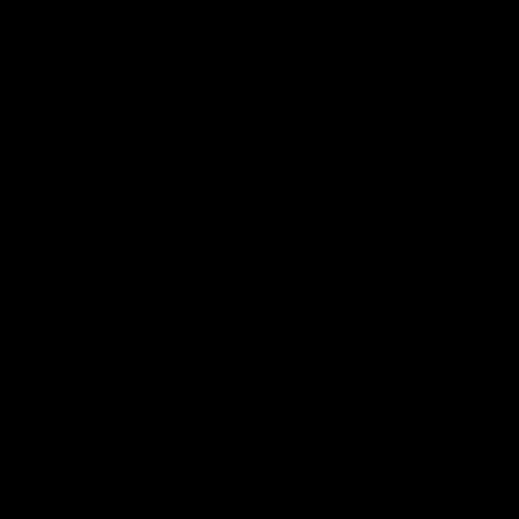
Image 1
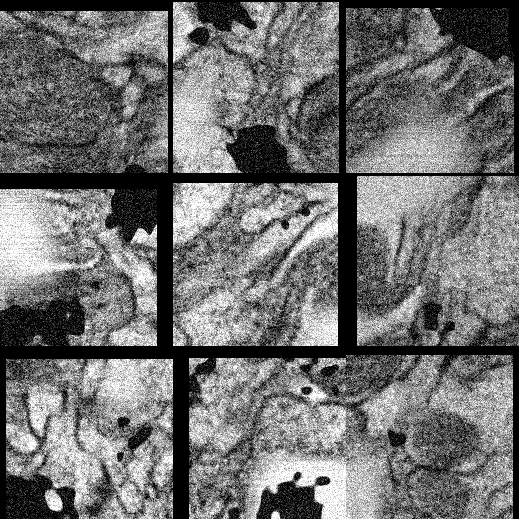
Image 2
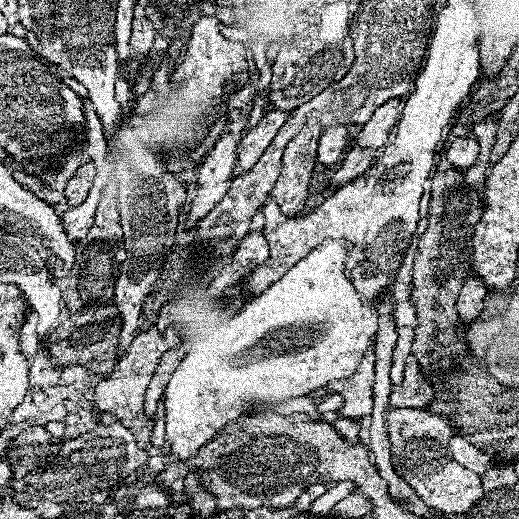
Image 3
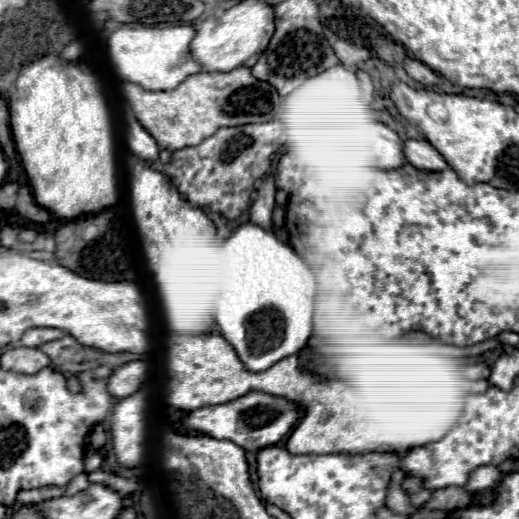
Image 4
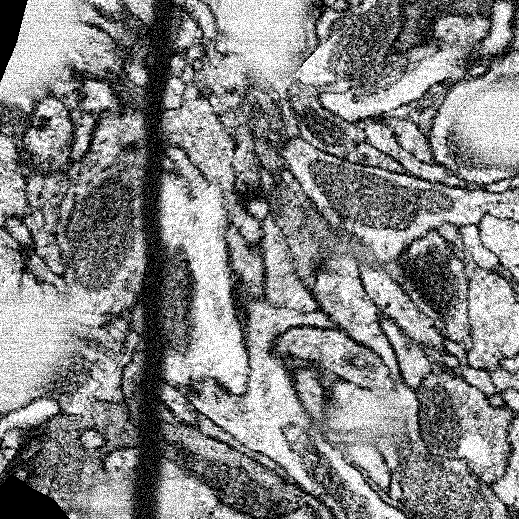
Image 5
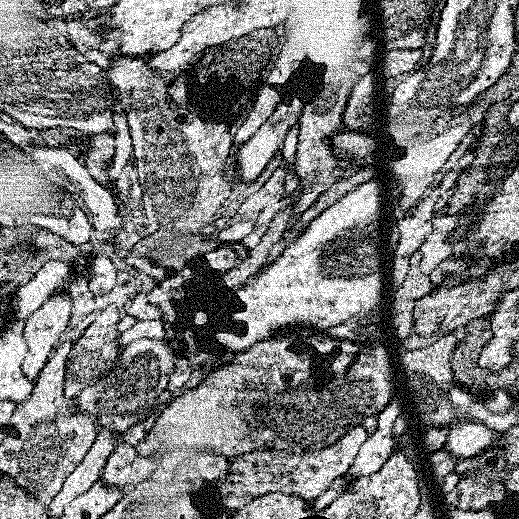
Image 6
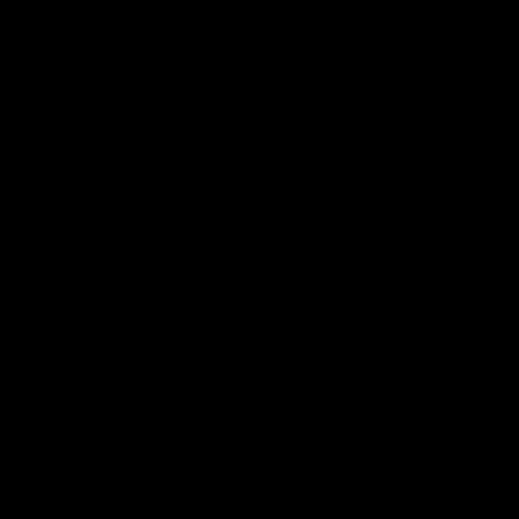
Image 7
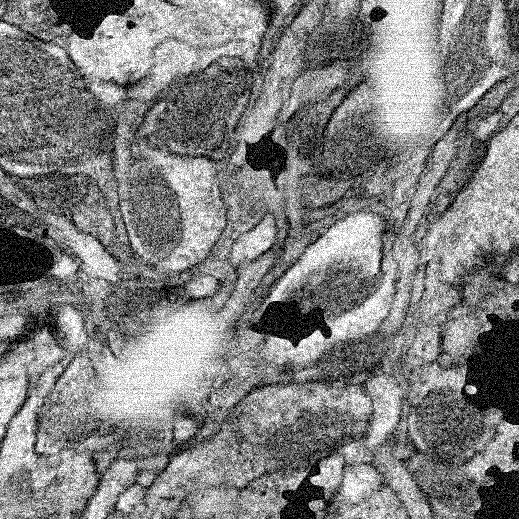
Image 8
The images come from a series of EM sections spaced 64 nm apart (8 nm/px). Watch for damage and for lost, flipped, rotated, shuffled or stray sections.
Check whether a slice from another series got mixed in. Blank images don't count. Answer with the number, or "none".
4

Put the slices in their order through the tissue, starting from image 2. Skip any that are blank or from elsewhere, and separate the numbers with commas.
2, 8, 6, 5, 3

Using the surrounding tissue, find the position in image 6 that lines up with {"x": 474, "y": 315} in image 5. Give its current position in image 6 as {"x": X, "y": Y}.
{"x": 251, "y": 25}

